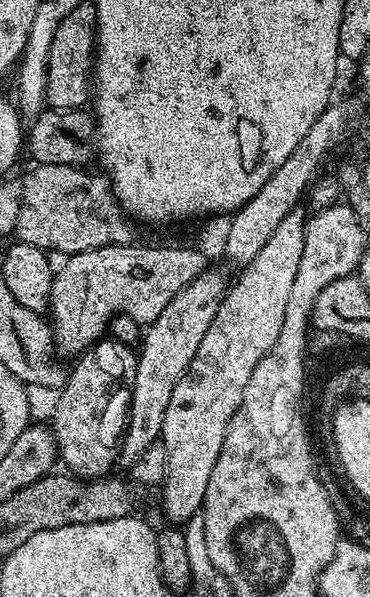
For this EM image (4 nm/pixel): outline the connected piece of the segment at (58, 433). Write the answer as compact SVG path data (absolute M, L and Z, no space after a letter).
M102 339L80 354L72 365L53 405L51 428L57 439L57 455L60 464L65 464L64 468L72 476L100 479L112 470L109 468L119 457L121 436L125 434L125 423L129 420L137 353L132 345Z

